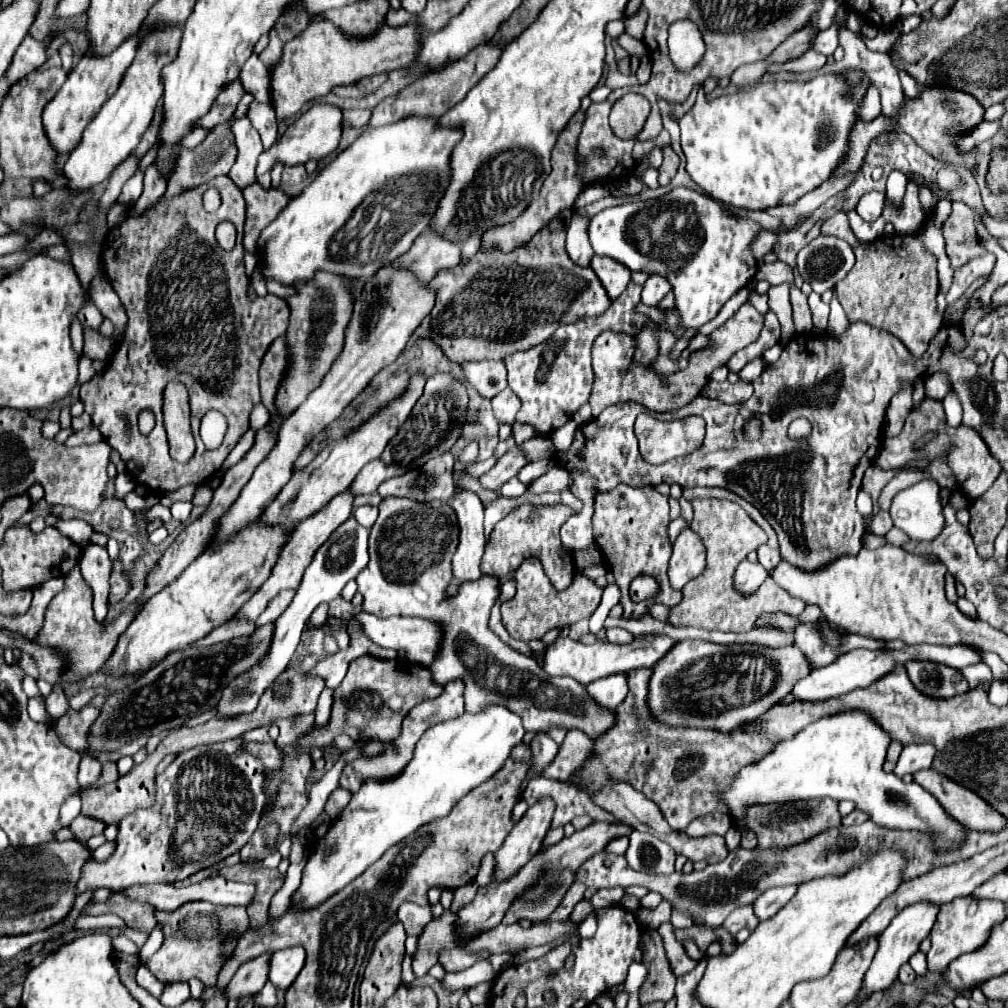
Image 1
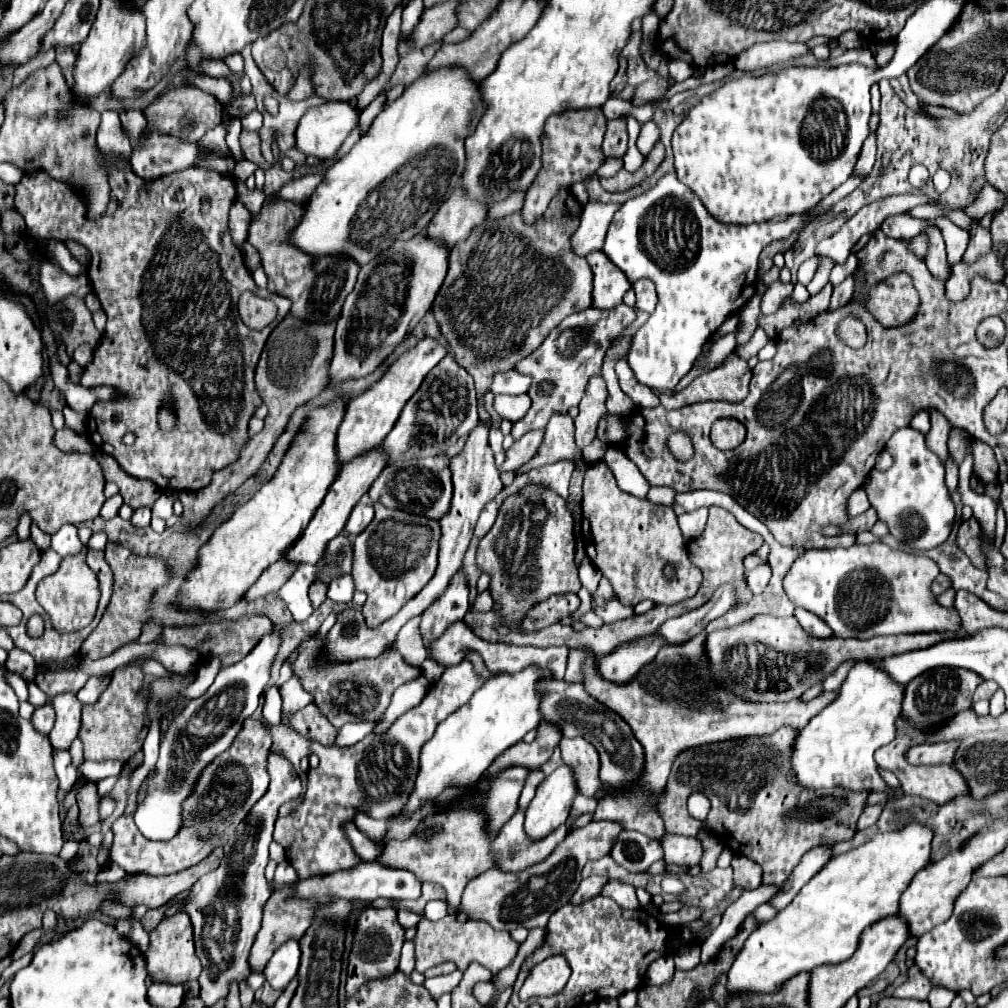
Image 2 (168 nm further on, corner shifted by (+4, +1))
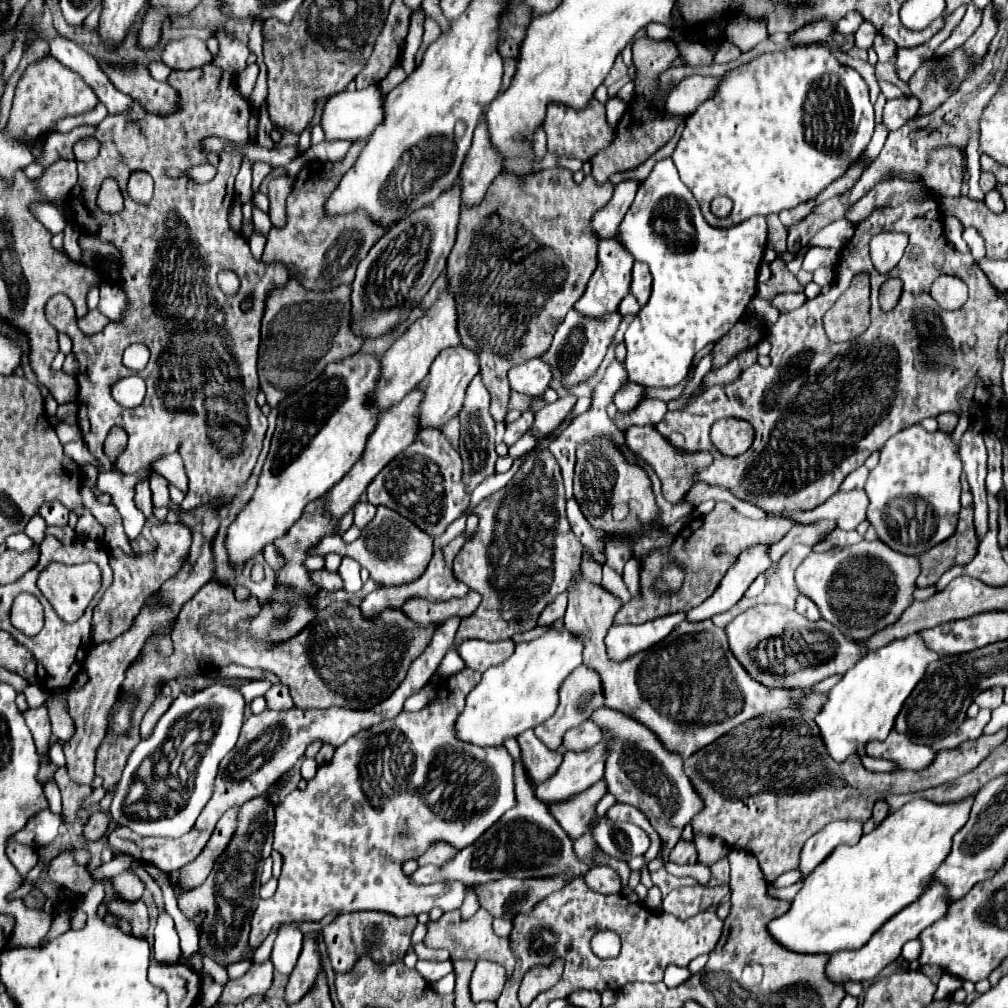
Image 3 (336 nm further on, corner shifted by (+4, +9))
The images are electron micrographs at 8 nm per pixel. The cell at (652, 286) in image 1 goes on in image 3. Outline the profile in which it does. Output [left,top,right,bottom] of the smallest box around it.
[632,262,652,306]

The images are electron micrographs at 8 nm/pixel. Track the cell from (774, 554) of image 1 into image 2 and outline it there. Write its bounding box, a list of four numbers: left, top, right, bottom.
[748,564,770,594]

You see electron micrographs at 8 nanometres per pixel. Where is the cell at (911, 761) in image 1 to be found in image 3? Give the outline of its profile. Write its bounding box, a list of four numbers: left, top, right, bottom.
[930,708,992,752]

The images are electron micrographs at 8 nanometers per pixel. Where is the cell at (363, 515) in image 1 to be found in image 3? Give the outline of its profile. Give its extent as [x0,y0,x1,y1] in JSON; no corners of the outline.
[354,502,376,528]

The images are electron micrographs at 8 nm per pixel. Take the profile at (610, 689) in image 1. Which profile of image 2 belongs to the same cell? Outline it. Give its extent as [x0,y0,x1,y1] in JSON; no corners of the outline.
[600,634,662,682]

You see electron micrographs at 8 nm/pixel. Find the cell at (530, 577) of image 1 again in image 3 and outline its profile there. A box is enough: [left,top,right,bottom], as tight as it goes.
[538,592,568,626]

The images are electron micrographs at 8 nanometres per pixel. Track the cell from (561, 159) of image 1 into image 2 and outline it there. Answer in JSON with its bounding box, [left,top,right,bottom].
[522,108,606,224]

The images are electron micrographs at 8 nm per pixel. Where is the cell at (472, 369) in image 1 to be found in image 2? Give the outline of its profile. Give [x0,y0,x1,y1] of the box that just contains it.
[492,370,530,396]

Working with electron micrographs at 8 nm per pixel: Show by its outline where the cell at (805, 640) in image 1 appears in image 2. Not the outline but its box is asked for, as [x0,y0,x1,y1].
[794,608,832,638]

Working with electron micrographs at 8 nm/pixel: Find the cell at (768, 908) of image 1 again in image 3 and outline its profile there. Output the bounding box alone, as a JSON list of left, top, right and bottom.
[798,820,862,878]

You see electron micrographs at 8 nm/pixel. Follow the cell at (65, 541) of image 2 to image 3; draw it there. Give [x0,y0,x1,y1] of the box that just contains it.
[40,502,68,526]

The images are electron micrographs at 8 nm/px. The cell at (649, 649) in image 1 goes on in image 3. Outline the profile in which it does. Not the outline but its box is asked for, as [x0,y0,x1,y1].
[686,544,772,622]

